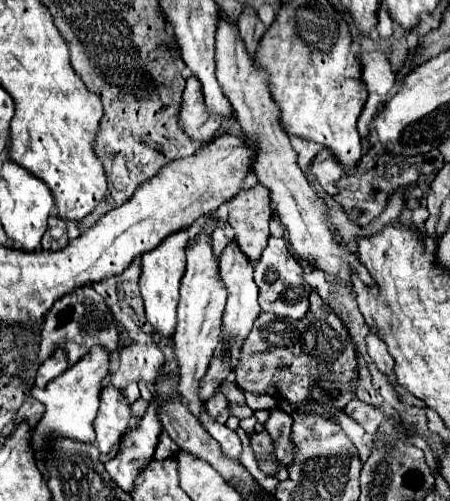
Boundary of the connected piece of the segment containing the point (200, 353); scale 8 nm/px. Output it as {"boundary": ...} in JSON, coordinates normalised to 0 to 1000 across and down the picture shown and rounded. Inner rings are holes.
{"boundary":[[[433,485],[433,493],[424,493],[424,501],[411,501],[411,505],[416,505],[416,541],[411,541],[407,565],[402,565],[402,601],[398,601],[398,629],[393,629],[398,653],[393,653],[389,677],[384,677],[384,701],[389,701],[389,713],[398,717],[402,784],[416,796],[429,828],[438,828],[447,836],[460,864],[491,884],[496,908],[504,908],[509,916],[531,916],[536,880],[531,880],[527,864],[518,864],[513,856],[504,856],[491,844],[469,840],[456,828],[451,804],[433,788],[433,772],[438,772],[442,756],[456,749],[478,693],[487,693],[487,637],[496,629],[496,605],[500,605],[504,585],[487,557],[487,537],[482,537],[478,513],[469,509],[469,493],[460,493],[460,485]]]}

